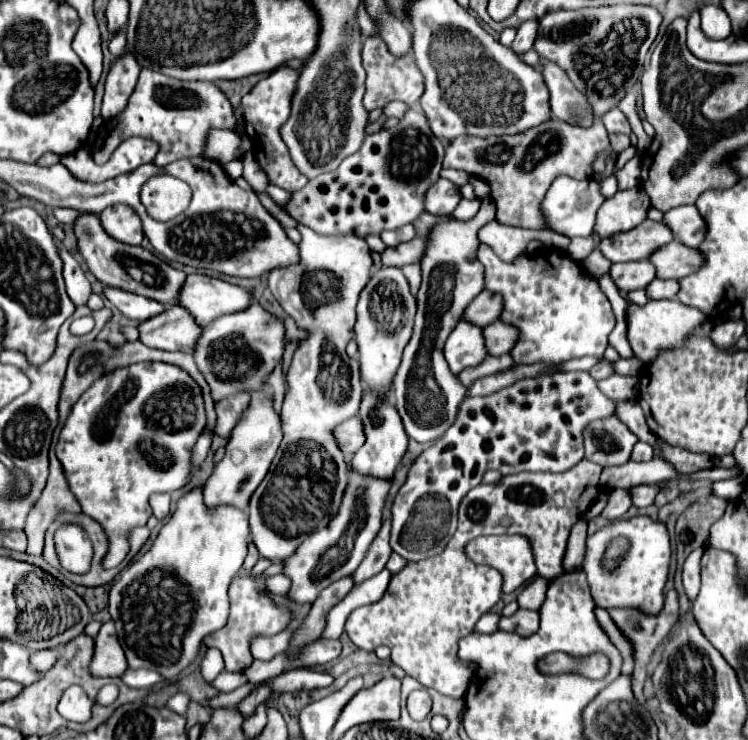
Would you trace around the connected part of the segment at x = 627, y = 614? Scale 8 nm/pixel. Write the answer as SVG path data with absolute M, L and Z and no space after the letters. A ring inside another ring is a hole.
M671 589L665 597L665 605L663 605L663 611L657 615L657 617L649 617L649 615L643 615L641 611L635 611L635 609L609 609L613 621L617 623L617 627L627 635L627 639L633 643L635 647L635 671L633 671L633 693L637 697L637 701L641 705L647 703L647 697L643 693L643 687L645 687L645 681L647 681L647 665L651 663L651 657L655 653L655 649L663 643L663 639L671 633L671 629L675 627L675 623L679 621L679 599L677 599L677 591Z

